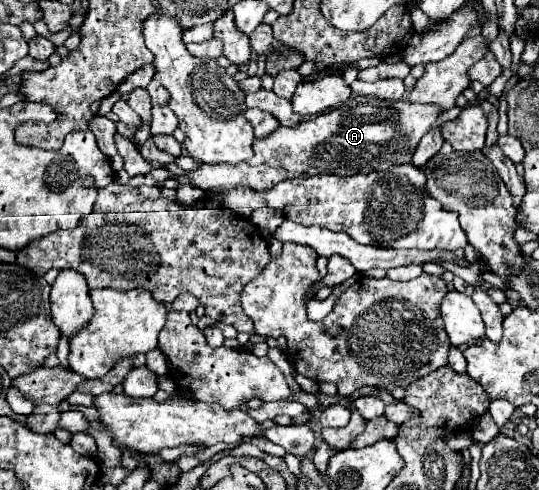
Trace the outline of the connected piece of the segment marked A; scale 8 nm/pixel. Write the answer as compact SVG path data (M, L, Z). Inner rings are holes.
M353 94L345 104L319 114L313 120L305 120L293 128L279 126L271 136L257 138L253 142L253 158L247 164L269 164L275 168L287 168L289 178L307 172L315 174L335 174L353 176L373 170L385 170L389 166L409 164L413 150L421 142L423 134L437 122L443 114L439 106L413 104L409 100L387 102L373 96Z

